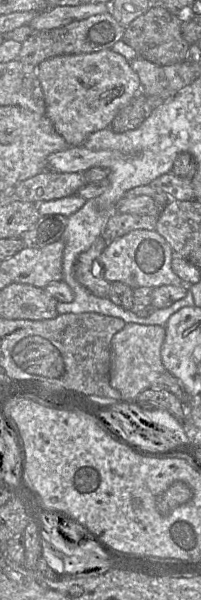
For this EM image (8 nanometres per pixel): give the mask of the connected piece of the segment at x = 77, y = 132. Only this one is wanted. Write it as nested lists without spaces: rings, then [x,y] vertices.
[[[112,49],[70,55],[57,55],[37,66],[46,103],[46,116],[70,146],[83,146],[89,136],[110,126],[118,112],[141,92],[141,83],[130,62]]]

